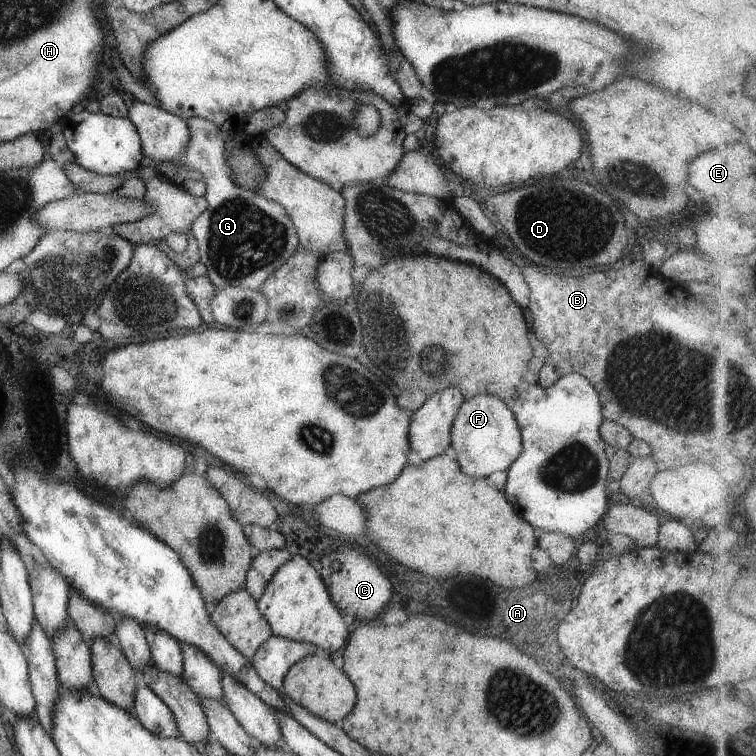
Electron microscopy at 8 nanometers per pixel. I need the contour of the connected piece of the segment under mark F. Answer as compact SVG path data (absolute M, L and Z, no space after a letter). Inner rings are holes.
M475 395L461 403L450 428L449 453L463 474L478 479L503 472L519 456L521 448L514 414L501 399L493 395Z

